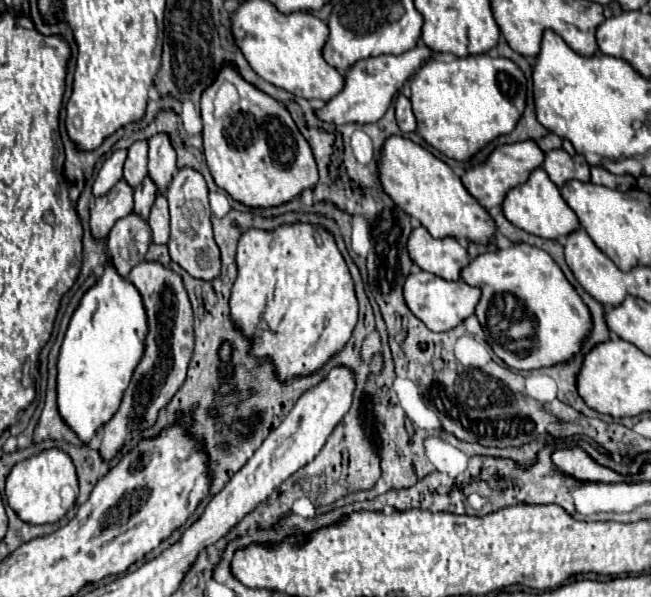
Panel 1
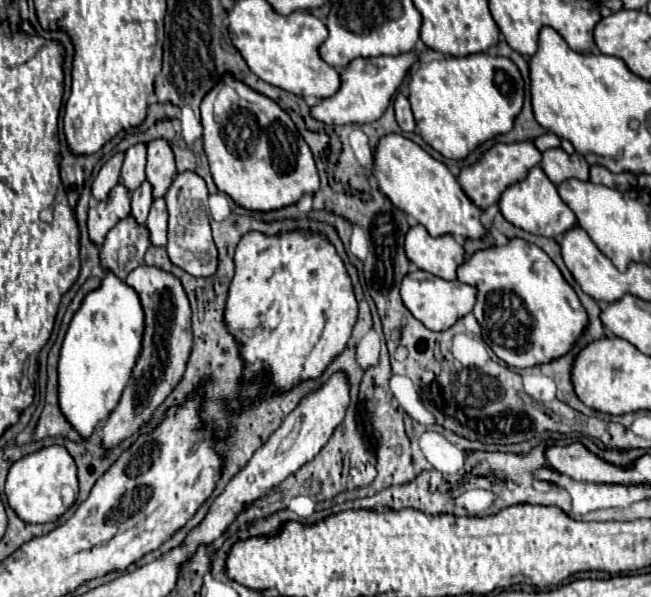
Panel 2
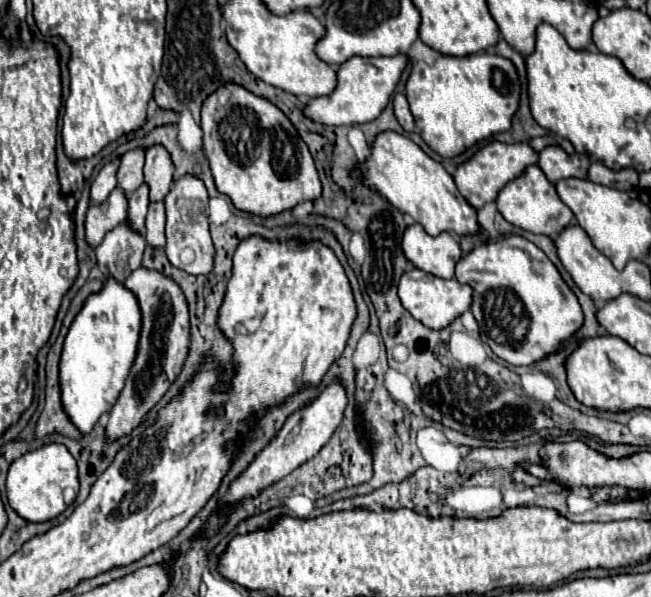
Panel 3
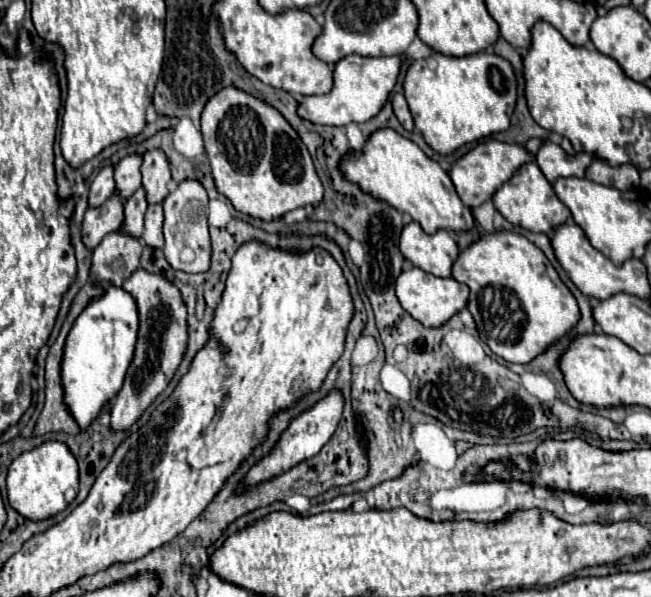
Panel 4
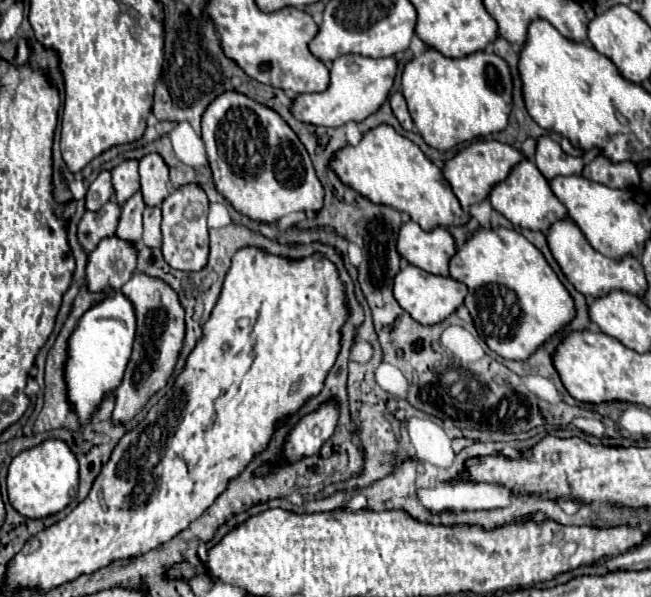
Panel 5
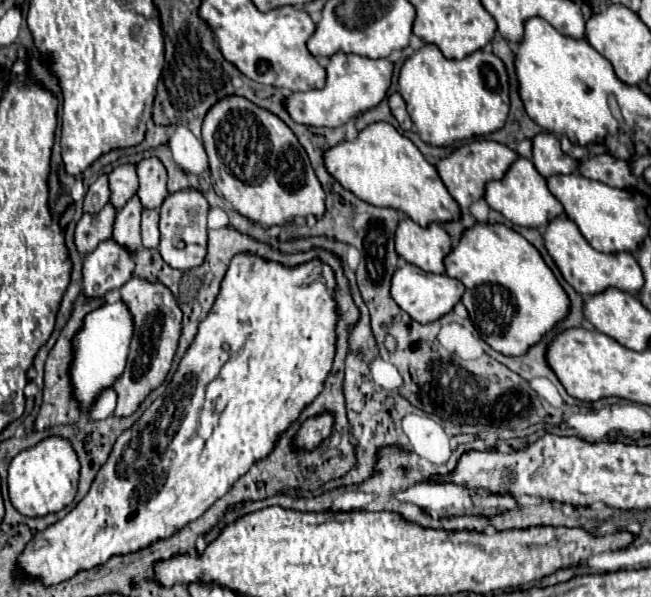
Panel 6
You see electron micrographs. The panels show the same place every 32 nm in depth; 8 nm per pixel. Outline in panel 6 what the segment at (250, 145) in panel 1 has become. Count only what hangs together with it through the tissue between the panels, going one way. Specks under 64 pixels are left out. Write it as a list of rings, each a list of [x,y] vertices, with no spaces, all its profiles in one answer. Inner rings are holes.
[[[230,96],[228,100],[220,100],[216,108],[208,112],[202,124],[202,142],[210,160],[210,172],[212,172],[212,186],[218,196],[222,196],[226,202],[230,202],[236,212],[252,220],[260,226],[278,226],[286,224],[294,218],[306,218],[312,214],[314,218],[322,218],[326,212],[324,202],[324,190],[310,166],[310,160],[296,140],[294,132],[270,112],[264,112],[262,108],[256,108],[256,104]]]

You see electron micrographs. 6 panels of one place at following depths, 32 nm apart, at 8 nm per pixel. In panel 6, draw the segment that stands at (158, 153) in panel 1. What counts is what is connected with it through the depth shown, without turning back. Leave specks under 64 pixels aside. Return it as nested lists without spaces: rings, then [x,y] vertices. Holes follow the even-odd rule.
[[[148,158],[138,164],[138,198],[144,210],[156,210],[164,202],[168,190],[166,190],[166,172],[160,160]]]

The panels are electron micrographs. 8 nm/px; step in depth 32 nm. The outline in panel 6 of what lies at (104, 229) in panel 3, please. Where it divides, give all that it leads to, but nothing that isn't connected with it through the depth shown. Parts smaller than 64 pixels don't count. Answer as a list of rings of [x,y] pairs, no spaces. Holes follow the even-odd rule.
[[[106,204],[98,214],[84,214],[76,224],[74,244],[82,256],[94,252],[100,242],[112,238],[112,220],[116,210],[112,204]]]

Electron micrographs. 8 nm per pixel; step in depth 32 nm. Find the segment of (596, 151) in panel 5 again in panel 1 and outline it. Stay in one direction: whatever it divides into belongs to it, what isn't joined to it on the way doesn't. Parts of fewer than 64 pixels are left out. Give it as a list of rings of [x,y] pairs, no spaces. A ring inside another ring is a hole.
[[[550,150],[544,154],[544,164],[542,168],[550,176],[550,180],[556,186],[562,186],[568,180],[580,180],[580,182],[590,182],[590,166],[584,160],[584,156],[570,156],[568,152],[560,150]]]

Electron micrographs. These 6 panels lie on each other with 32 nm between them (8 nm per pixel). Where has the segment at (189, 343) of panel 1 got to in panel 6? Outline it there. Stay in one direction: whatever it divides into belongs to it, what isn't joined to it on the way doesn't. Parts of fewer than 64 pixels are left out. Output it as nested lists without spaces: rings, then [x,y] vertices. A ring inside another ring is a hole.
[[[132,276],[122,288],[120,288],[120,300],[126,304],[132,322],[134,322],[134,336],[130,342],[130,354],[126,368],[122,376],[114,382],[116,394],[118,394],[118,406],[114,410],[116,416],[130,416],[138,404],[154,390],[158,388],[172,364],[174,352],[176,352],[176,342],[180,336],[180,320],[182,312],[162,284],[148,284],[148,280],[140,280]]]

